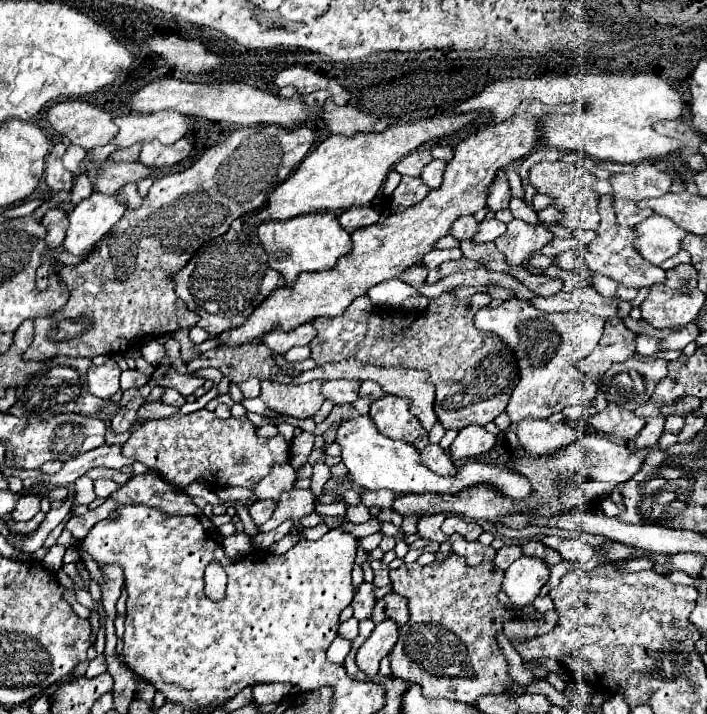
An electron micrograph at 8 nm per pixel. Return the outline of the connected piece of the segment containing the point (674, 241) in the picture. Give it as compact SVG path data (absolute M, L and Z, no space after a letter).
M652 215L636 225L638 239L636 249L644 259L648 259L654 265L664 263L666 259L674 257L680 251L680 241L684 235L688 235L684 229L676 227L668 217Z

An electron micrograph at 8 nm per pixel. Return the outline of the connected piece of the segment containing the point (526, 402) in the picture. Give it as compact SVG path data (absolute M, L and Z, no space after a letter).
M508 299L498 307L482 307L476 313L474 323L476 329L498 335L508 347L512 347L518 359L520 381L506 407L506 413L512 421L510 429L506 431L506 439L514 449L522 449L516 437L516 425L520 419L546 419L552 413L576 403L584 403L584 407L588 407L596 397L596 383L588 381L588 377L576 369L576 361L590 355L598 345L604 333L604 319L596 321L596 317L586 311L546 313L520 299Z

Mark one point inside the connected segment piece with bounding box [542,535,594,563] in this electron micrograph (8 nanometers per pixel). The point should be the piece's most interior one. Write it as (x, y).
(569, 549)

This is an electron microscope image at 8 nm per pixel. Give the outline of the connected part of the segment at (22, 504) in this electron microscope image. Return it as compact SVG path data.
M26 493L20 497L20 501L16 503L16 509L10 513L10 517L14 521L28 521L32 519L36 513L40 511L40 497Z

